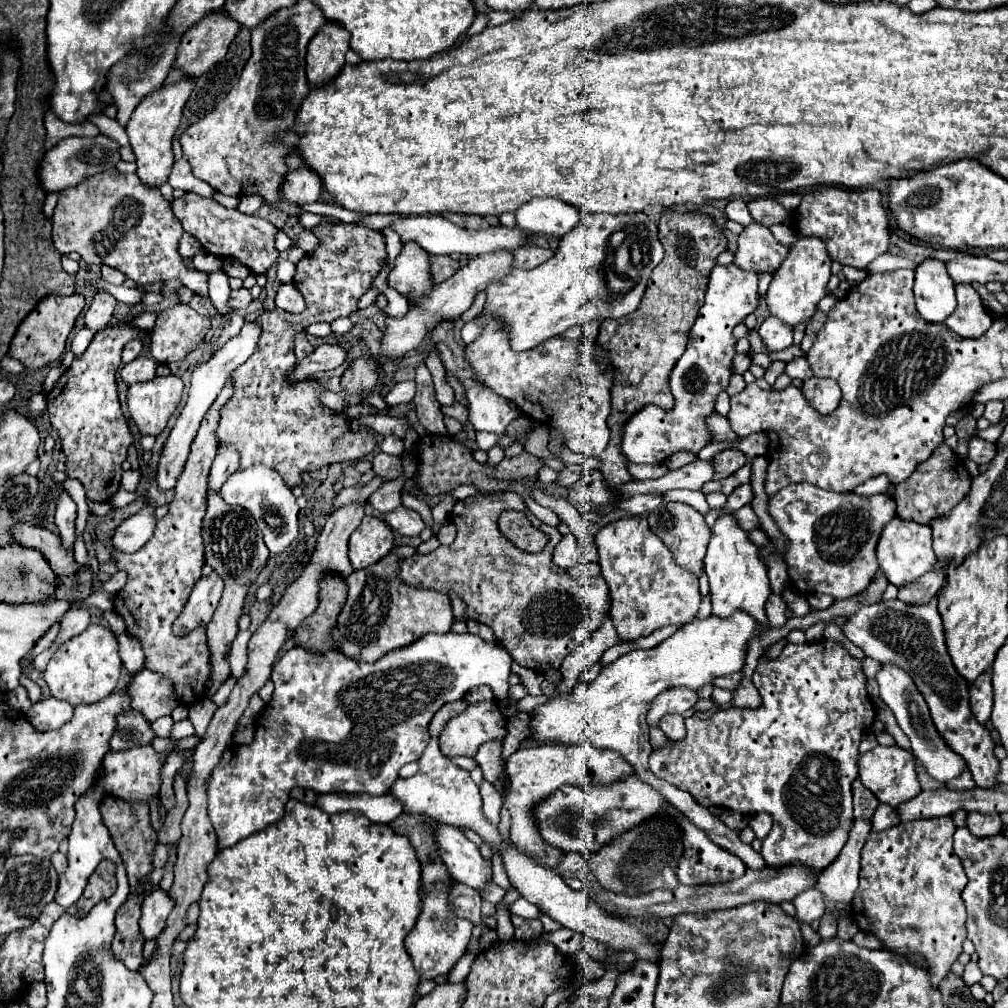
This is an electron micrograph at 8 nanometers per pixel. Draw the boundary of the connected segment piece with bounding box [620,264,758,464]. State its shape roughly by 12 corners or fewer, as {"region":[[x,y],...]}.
{"region":[[712,268],[676,404],[626,422],[628,462],[662,464],[710,442],[704,418],[732,376],[732,328],[758,306],[758,276]]}

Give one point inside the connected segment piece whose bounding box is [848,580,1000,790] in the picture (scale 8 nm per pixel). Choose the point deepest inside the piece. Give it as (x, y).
(911, 636)

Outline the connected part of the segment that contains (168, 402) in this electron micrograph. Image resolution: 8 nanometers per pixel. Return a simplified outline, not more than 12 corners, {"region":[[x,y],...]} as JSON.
{"region":[[174,374],[136,382],[128,408],[140,434],[158,436],[182,398]]}

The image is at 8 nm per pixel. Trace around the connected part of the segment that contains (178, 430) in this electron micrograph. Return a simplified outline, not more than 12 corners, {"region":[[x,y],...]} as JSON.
{"region":[[244,324],[192,372],[188,402],[158,464],[160,490],[174,488],[204,414],[256,350],[260,328]]}

